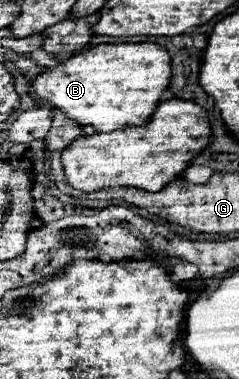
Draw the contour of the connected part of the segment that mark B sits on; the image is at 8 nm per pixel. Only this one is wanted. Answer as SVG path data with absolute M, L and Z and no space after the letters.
M113 43L89 47L83 53L77 53L71 59L63 61L59 67L45 71L31 85L31 95L37 103L53 103L59 111L63 111L79 125L91 125L97 131L115 131L131 125L145 125L161 103L169 81L171 57L165 47L157 43Z

